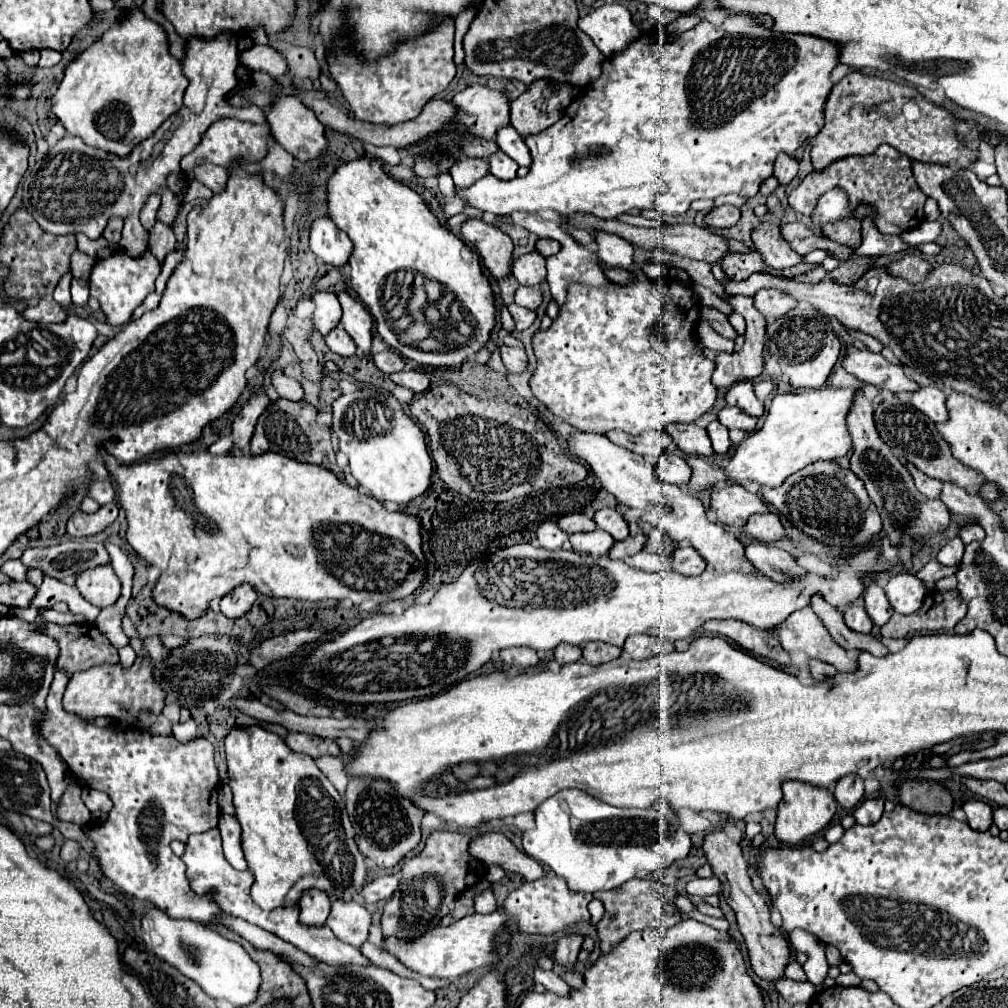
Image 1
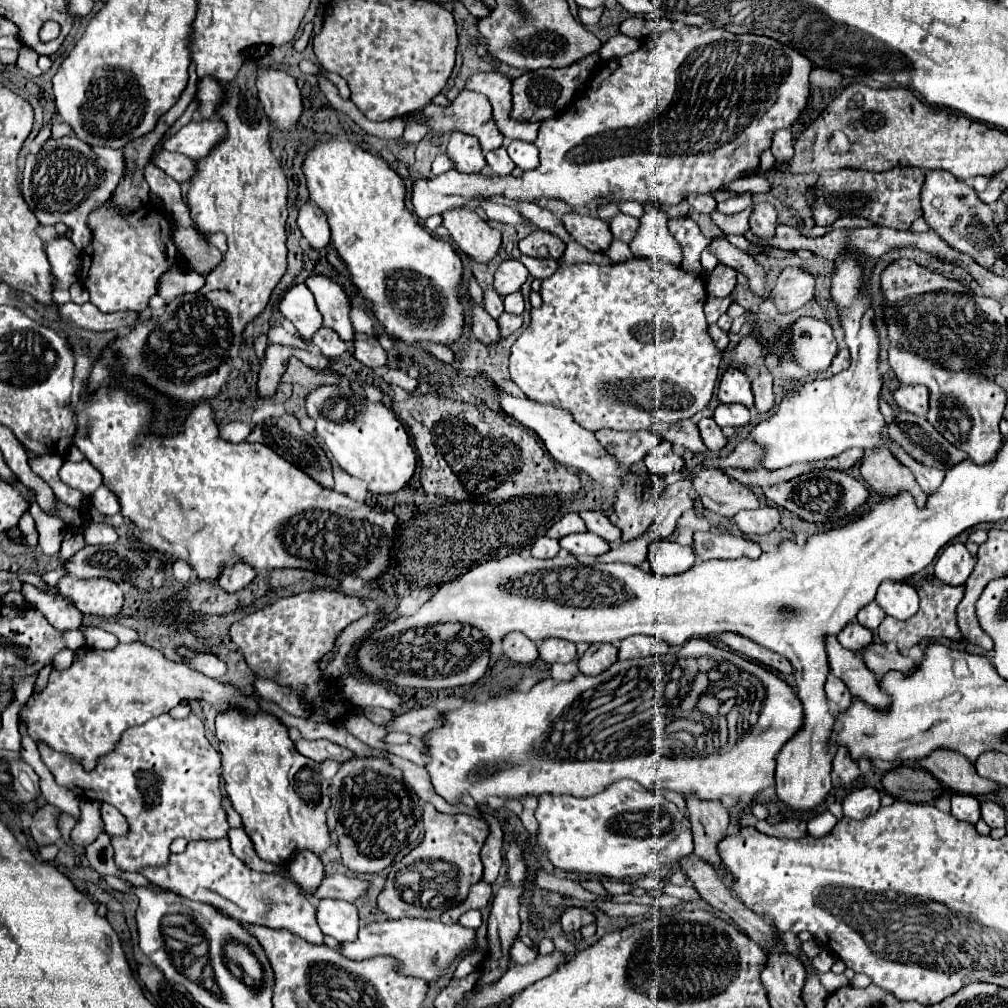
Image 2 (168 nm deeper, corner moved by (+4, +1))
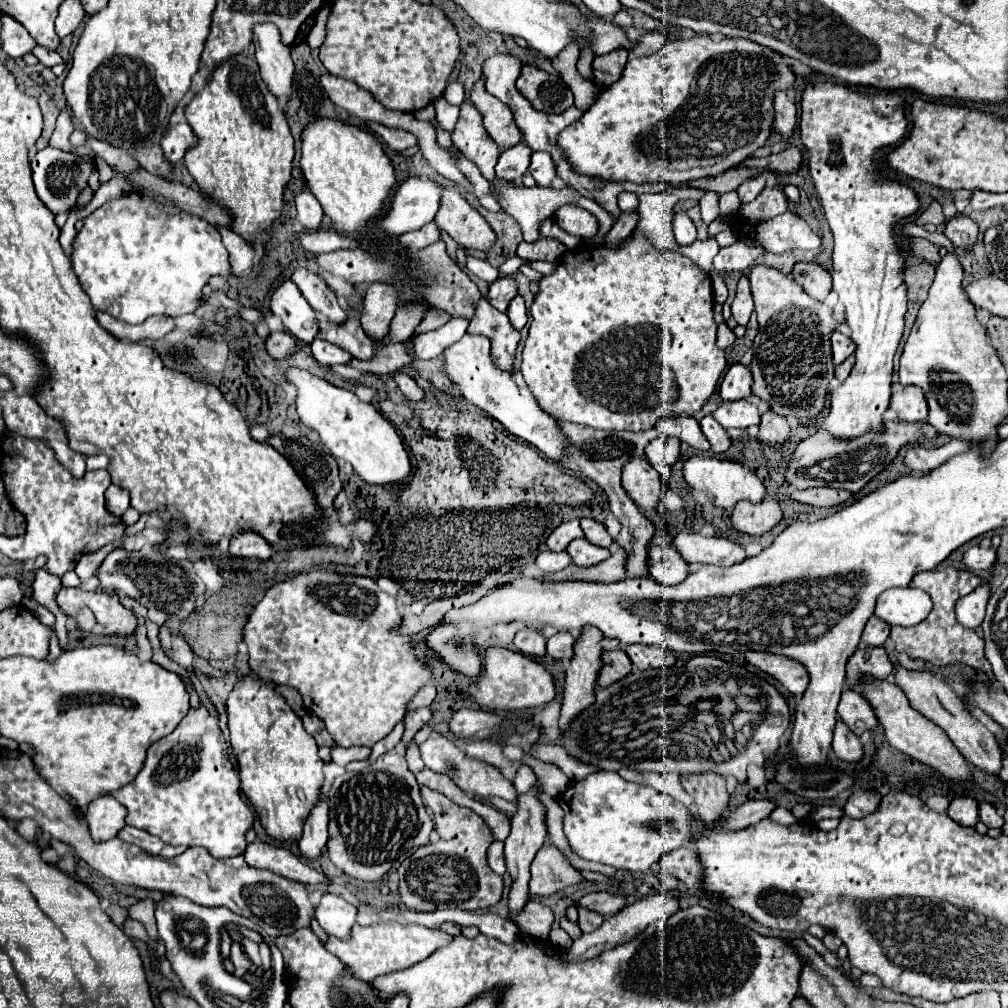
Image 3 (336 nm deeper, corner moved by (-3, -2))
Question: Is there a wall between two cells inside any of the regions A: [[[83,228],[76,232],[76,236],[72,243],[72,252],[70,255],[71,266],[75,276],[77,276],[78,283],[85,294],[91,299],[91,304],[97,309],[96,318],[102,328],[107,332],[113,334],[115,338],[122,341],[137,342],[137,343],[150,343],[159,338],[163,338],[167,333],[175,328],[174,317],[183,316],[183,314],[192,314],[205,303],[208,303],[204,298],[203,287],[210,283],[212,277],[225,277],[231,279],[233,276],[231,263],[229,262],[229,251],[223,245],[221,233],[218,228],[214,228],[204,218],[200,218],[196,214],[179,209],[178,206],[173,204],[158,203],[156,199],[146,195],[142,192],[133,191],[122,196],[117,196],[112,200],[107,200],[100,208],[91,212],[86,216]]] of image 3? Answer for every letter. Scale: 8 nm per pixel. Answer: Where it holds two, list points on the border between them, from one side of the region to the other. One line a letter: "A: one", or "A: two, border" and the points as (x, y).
A: two, border (98, 311), (106, 311), (116, 319), (132, 324), (140, 323), (155, 314), (173, 317)

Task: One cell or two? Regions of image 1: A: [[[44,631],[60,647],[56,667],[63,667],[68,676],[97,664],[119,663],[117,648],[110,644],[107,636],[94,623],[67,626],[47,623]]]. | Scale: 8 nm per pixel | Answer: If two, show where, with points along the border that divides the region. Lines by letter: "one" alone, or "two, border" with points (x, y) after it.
A: one

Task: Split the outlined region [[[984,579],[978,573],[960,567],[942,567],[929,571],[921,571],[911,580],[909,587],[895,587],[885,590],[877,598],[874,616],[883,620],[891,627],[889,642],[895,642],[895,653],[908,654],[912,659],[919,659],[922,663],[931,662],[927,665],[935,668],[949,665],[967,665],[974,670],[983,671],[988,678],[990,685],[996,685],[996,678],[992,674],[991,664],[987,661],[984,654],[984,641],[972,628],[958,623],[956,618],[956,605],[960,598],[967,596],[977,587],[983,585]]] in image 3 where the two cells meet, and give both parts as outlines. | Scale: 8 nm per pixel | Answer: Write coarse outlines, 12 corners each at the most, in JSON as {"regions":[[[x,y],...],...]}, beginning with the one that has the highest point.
{"regions":[[[960,567],[921,571],[910,588],[932,610],[891,627],[895,653],[935,668],[967,665],[996,685],[984,641],[956,605],[983,585]],[[923,590],[879,595],[874,616],[889,627],[915,626],[932,606]]]}

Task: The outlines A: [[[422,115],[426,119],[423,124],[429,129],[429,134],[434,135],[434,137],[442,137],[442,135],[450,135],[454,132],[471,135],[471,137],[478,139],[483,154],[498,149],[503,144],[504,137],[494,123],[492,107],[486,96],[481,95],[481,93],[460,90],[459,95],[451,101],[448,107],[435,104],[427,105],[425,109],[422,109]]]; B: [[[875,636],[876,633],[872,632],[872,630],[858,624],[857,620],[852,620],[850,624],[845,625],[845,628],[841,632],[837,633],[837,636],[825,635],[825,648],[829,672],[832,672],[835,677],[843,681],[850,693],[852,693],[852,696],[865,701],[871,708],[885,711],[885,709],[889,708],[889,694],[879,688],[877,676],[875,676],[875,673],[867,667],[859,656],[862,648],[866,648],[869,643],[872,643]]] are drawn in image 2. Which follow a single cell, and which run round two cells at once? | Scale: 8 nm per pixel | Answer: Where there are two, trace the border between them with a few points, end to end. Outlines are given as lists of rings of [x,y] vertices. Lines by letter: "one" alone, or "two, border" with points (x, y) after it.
A: one
B: two, border (837, 636), (837, 641), (843, 647), (858, 654)

